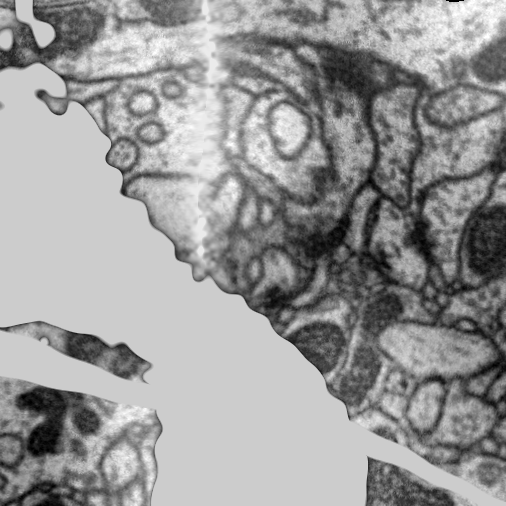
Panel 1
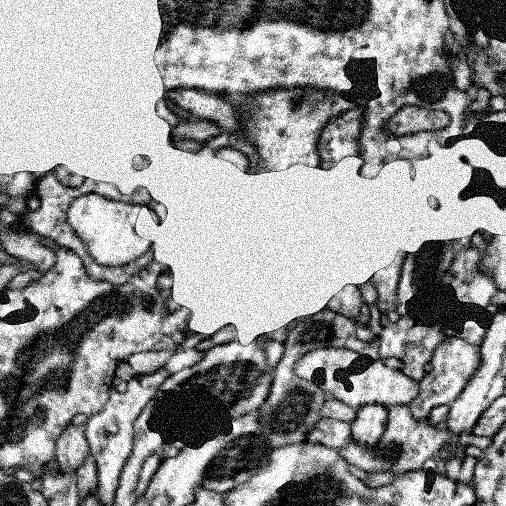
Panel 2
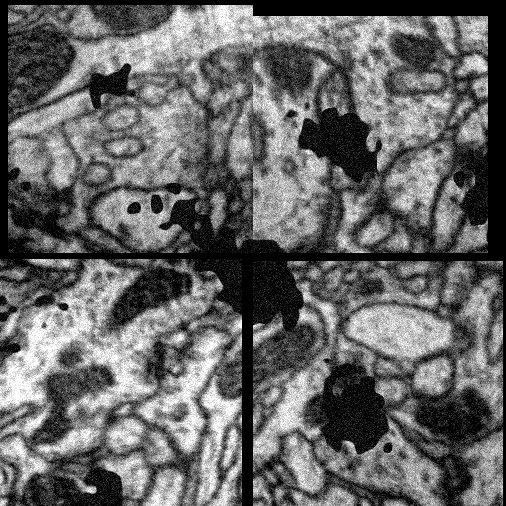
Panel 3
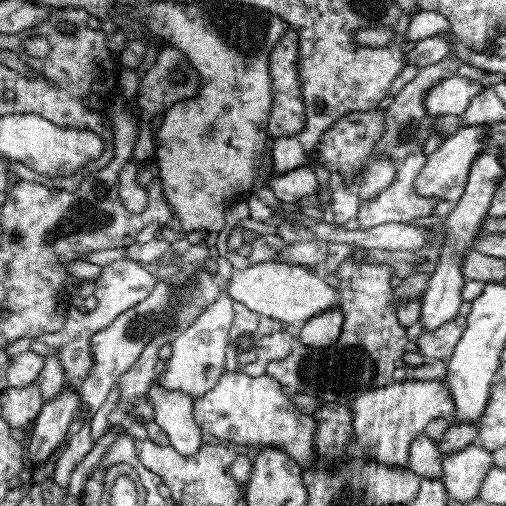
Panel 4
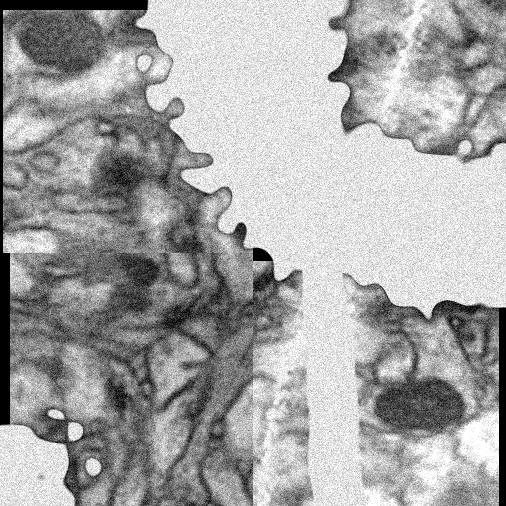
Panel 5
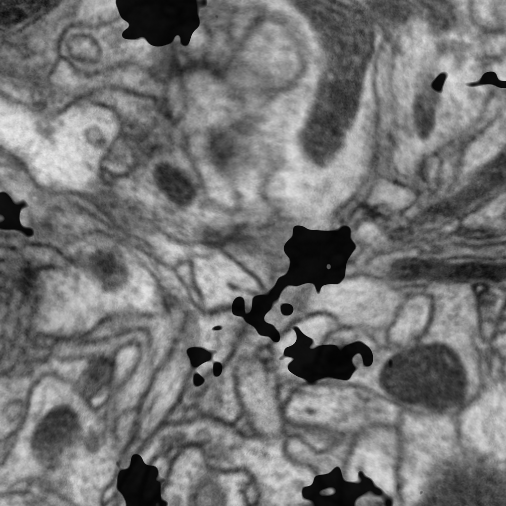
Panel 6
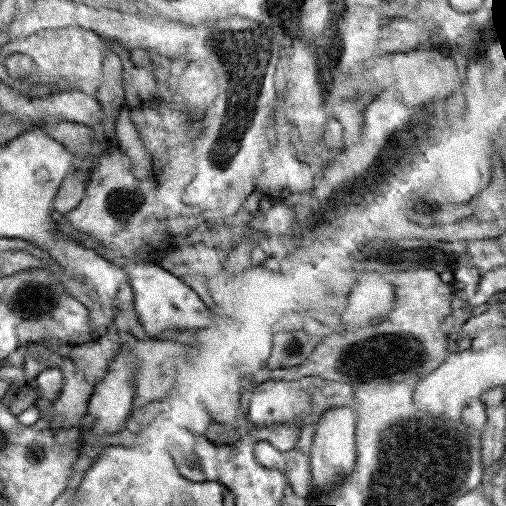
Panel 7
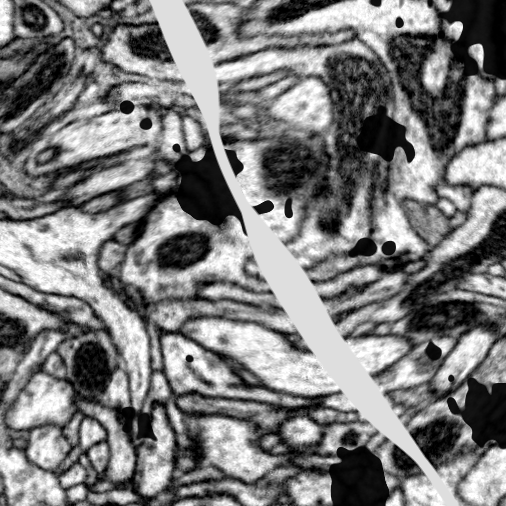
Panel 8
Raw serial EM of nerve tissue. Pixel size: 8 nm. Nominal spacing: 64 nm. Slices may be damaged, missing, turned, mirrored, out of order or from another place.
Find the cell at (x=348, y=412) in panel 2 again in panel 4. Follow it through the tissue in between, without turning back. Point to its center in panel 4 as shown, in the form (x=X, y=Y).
(x=268, y=326)

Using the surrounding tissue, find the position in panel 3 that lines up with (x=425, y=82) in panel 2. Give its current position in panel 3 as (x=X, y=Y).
(x=414, y=45)

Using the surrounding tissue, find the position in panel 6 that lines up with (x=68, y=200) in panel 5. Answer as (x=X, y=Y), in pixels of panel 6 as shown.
(x=133, y=78)

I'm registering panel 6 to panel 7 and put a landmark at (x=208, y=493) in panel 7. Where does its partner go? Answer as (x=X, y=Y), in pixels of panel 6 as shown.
(x=232, y=482)

